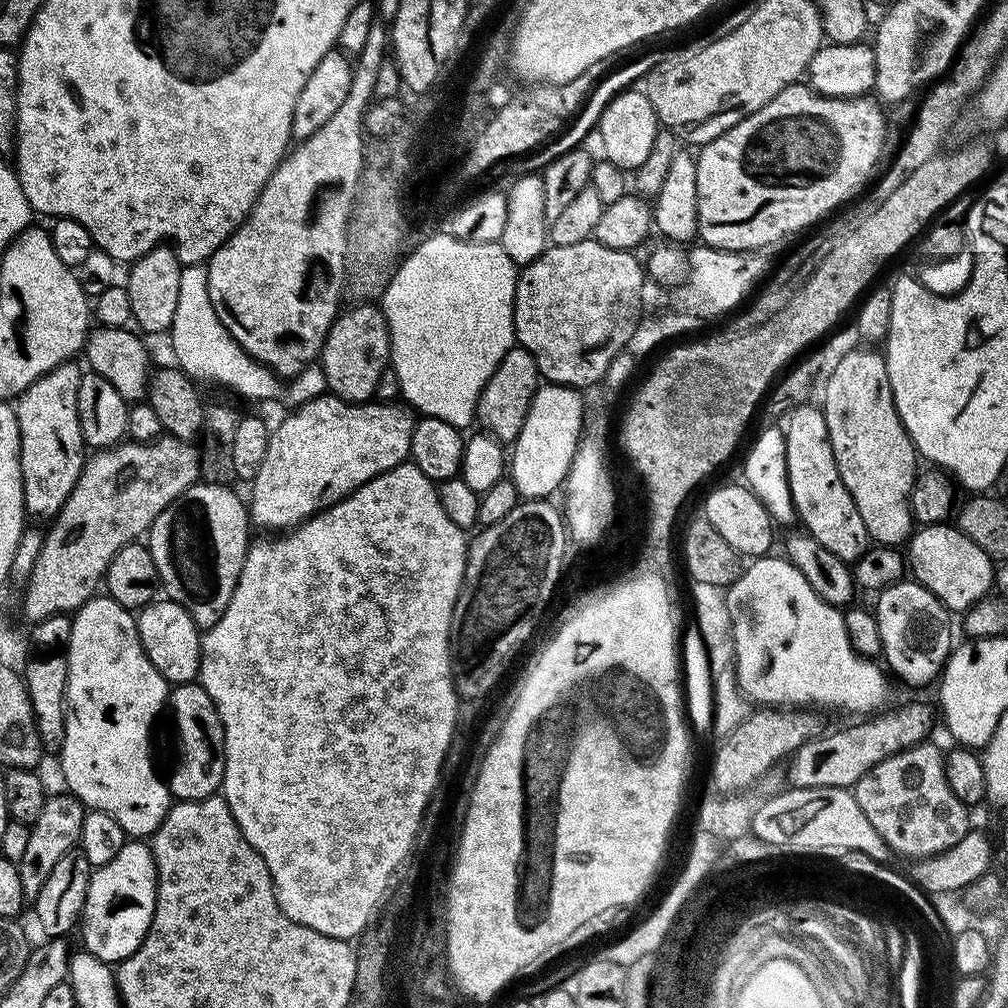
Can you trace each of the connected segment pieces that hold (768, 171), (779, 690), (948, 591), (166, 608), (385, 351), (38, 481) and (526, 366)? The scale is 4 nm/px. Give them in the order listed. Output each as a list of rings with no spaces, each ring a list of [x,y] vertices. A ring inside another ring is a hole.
[[[804,82],[786,86],[762,110],[754,110],[754,114],[726,130],[726,134],[699,149],[699,239],[707,247],[727,252],[758,252],[768,250],[791,232],[810,227],[819,216],[838,207],[859,184],[869,183],[868,175],[875,170],[888,136],[883,110],[871,95],[843,100],[840,96],[822,96]]]
[[[769,554],[753,559],[749,563],[752,565],[749,568],[747,565],[738,577],[740,588],[736,588],[736,592],[727,589],[732,593],[729,610],[734,667],[740,691],[749,701],[757,700],[756,704],[760,706],[787,706],[799,710],[837,708],[840,712],[860,712],[856,714],[880,712],[880,703],[884,700],[885,669],[875,659],[862,656],[853,648],[846,634],[844,612],[837,605],[827,604],[818,598],[818,594],[814,594],[814,586],[806,582],[802,570],[795,568],[787,558],[777,556]],[[776,584],[784,584],[784,628],[772,625],[772,599],[776,596]]]
[[[945,522],[942,524],[925,524],[917,527],[912,535],[908,537],[906,545],[906,564],[917,584],[926,586],[942,606],[948,608],[949,613],[963,614],[969,612],[974,605],[993,591],[996,583],[997,565],[987,556],[986,552],[978,546],[977,542],[962,532],[955,523]]]
[[[167,598],[153,600],[139,609],[136,629],[146,658],[150,658],[154,670],[158,670],[169,685],[190,684],[199,677],[202,632],[194,618],[190,618],[190,614],[178,602]]]
[[[356,302],[351,306],[353,308],[345,307],[330,326],[318,363],[324,369],[331,395],[342,400],[368,402],[376,395],[378,378],[382,378],[385,368],[389,367],[392,339],[388,337],[383,311],[375,303]]]
[[[75,359],[65,364],[54,366],[42,378],[38,378],[26,391],[14,401],[18,430],[20,431],[20,469],[22,470],[22,490],[24,491],[24,511],[29,517],[37,516],[37,521],[48,522],[62,510],[66,498],[70,498],[70,490],[74,490],[74,482],[84,469],[86,445],[82,426],[78,418],[78,386],[85,374],[83,367],[76,365]]]
[[[513,346],[502,362],[498,362],[494,374],[490,374],[476,403],[476,420],[484,427],[481,429],[505,446],[515,444],[518,434],[522,434],[522,422],[526,422],[530,402],[541,383],[542,377],[534,358],[525,348]]]

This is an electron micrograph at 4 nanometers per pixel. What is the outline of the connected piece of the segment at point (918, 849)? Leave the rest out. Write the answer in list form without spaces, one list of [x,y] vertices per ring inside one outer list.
[[[933,742],[915,744],[909,748],[903,748],[898,754],[878,762],[862,778],[858,778],[855,786],[855,794],[858,798],[858,806],[862,806],[862,814],[870,821],[870,826],[882,834],[882,842],[886,842],[889,853],[905,856],[908,862],[924,860],[928,856],[940,855],[949,850],[956,842],[962,840],[970,829],[968,814],[970,808],[962,803],[957,794],[950,788],[945,770],[945,753],[940,753],[940,748]]]

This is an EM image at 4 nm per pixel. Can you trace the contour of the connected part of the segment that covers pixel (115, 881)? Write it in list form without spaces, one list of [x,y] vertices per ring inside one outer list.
[[[126,842],[111,862],[93,871],[88,883],[84,914],[78,925],[78,932],[84,935],[83,951],[109,966],[130,958],[150,930],[155,905],[156,863],[151,847],[144,842]]]

